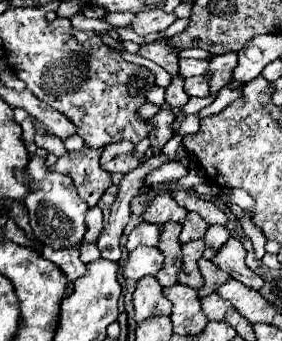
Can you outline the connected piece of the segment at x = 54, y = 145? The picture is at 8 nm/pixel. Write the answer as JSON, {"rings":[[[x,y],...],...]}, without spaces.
{"rings":[[[35,121],[35,129],[37,129],[37,147],[45,149],[47,153],[51,153],[51,155],[55,155],[55,157],[63,157],[63,155],[67,153],[67,149],[65,149],[65,145],[63,145],[61,139],[49,137],[49,135],[45,137],[45,135],[43,135],[43,127],[41,127],[39,121]]]}

